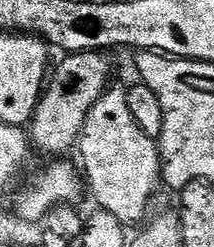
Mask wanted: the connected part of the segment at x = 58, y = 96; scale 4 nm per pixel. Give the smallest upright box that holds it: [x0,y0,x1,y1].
[29,49,112,155]

